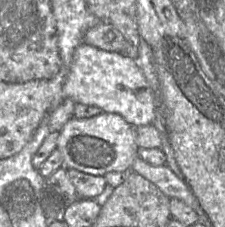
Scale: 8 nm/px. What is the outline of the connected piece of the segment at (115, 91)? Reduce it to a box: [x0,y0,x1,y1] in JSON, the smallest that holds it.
[63,42,155,127]

